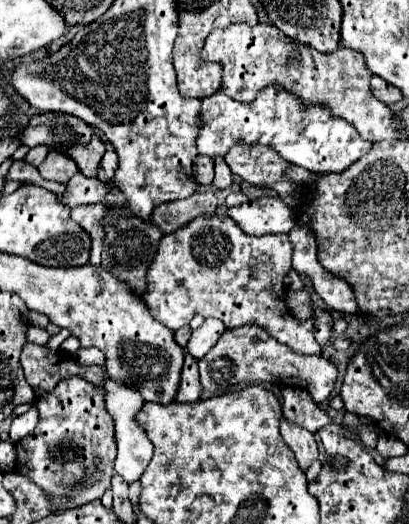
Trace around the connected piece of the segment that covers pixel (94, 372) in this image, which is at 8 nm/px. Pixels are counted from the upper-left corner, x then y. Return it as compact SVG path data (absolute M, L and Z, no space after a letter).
M34 343L24 345L20 363L24 367L26 381L30 383L30 387L34 387L36 397L46 395L58 385L58 381L72 375L86 377L86 381L96 387L102 387L106 379L102 367L82 367L70 353L50 351L48 347L40 347Z

